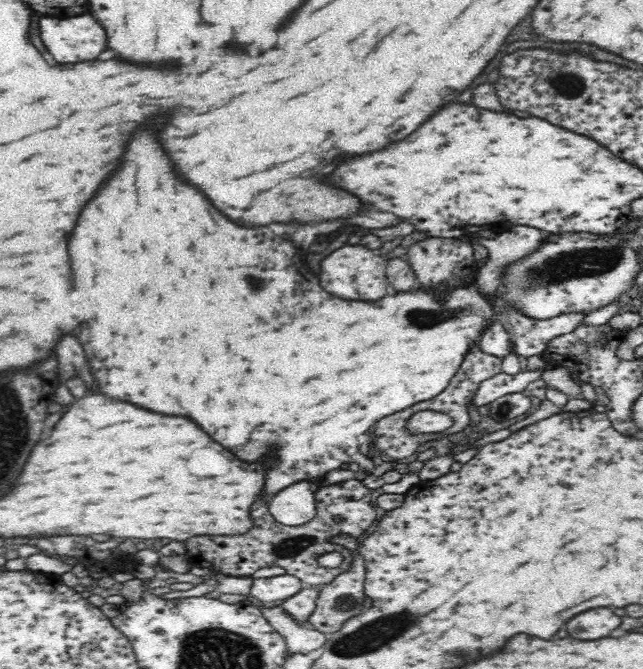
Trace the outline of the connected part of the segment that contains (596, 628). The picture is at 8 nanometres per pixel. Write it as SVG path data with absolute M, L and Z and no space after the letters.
M596 608L582 612L580 616L574 616L574 620L568 620L566 630L572 638L596 640L608 636L618 626L620 626L620 616L616 616L610 608Z

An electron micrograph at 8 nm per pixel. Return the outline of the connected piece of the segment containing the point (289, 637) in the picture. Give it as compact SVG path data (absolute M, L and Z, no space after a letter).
M267 607L261 610L266 620L281 634L287 644L287 652L310 652L322 650L328 633L320 632L310 626L298 625L288 613L280 607Z

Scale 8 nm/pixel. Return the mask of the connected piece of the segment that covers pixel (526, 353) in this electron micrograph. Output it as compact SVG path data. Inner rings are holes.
M508 309L507 312L515 353L526 358L544 355L554 338L573 332L585 316L584 313L568 313L548 320L536 320L524 317L516 309Z

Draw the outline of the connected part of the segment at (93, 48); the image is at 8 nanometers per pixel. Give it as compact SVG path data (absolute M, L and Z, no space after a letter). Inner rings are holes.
M88 14L64 20L42 16L38 28L46 50L60 64L94 60L106 50L106 32Z

